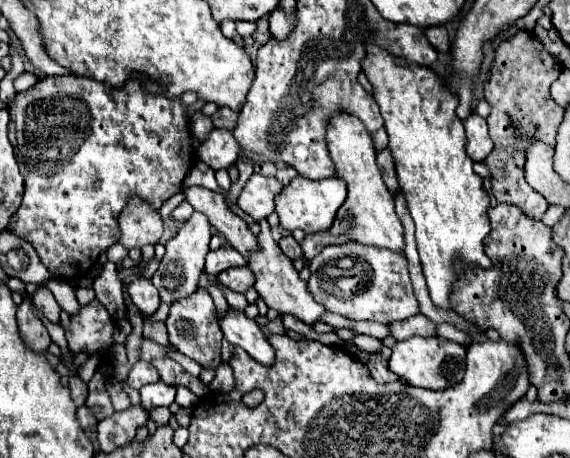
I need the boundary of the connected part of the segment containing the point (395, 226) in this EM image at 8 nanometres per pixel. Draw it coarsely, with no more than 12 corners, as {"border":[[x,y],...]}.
{"border":[[328,120],[328,154],[348,186],[332,228],[306,234],[304,260],[348,240],[402,252],[404,228],[370,132]]}

